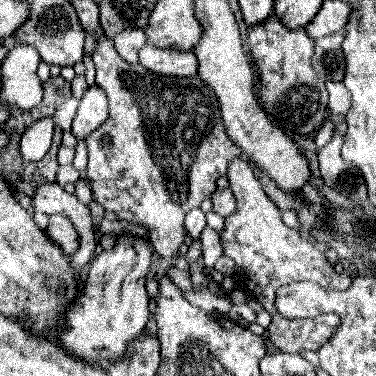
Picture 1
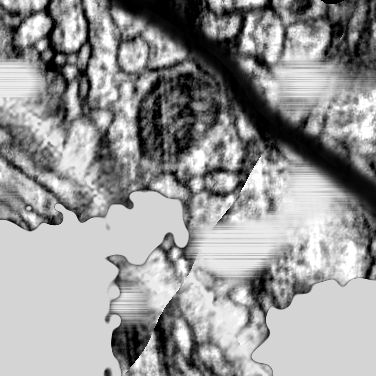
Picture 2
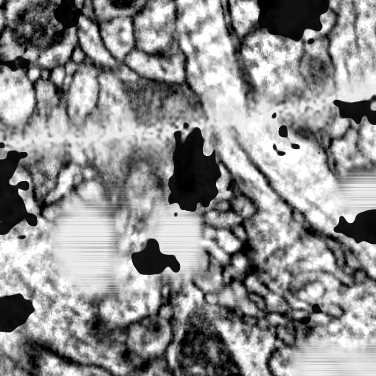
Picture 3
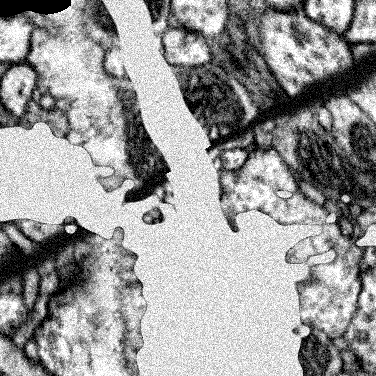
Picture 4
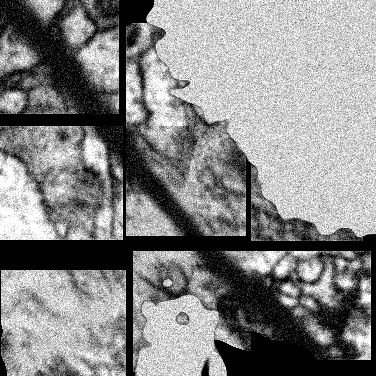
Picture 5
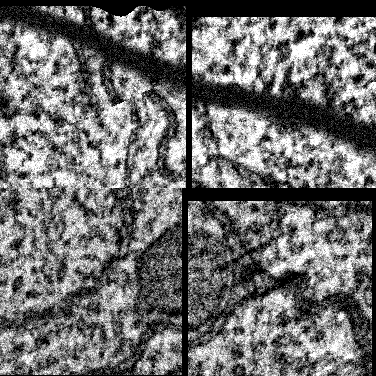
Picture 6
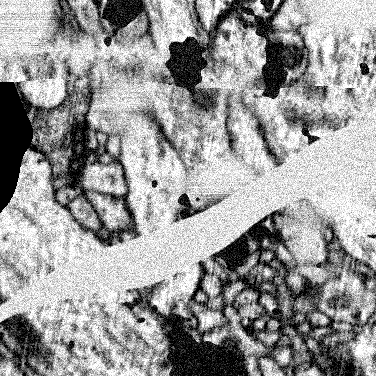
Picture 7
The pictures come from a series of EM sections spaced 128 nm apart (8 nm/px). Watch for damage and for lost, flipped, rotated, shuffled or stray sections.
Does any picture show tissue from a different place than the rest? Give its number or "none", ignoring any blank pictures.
6

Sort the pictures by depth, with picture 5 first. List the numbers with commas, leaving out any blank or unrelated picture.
5, 7, 3, 1, 4, 2

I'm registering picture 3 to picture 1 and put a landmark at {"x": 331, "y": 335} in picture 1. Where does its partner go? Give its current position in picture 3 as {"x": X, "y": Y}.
{"x": 341, "y": 332}

